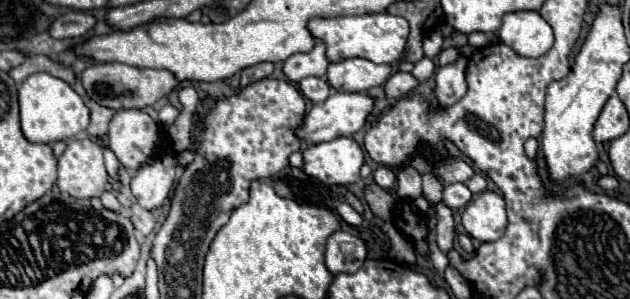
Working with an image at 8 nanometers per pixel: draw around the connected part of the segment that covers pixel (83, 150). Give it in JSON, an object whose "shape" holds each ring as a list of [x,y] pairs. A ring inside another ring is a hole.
{"shape":[[[89,137],[71,139],[57,159],[57,187],[75,199],[101,197],[109,177],[103,165],[101,147]]]}

